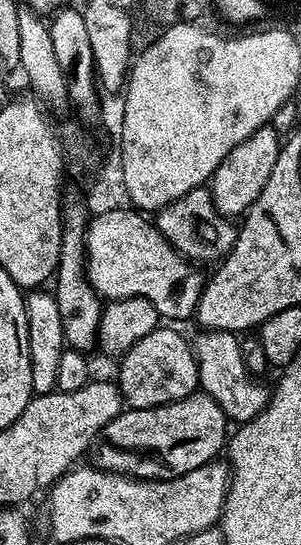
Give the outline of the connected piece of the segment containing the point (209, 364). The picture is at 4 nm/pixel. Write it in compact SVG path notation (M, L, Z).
M220 329L199 331L195 341L193 337L193 352L199 372L199 389L215 400L217 407L221 407L228 419L235 423L252 421L265 408L268 390L263 390L255 382L258 380L255 380L241 363L241 347L236 334L226 333Z

